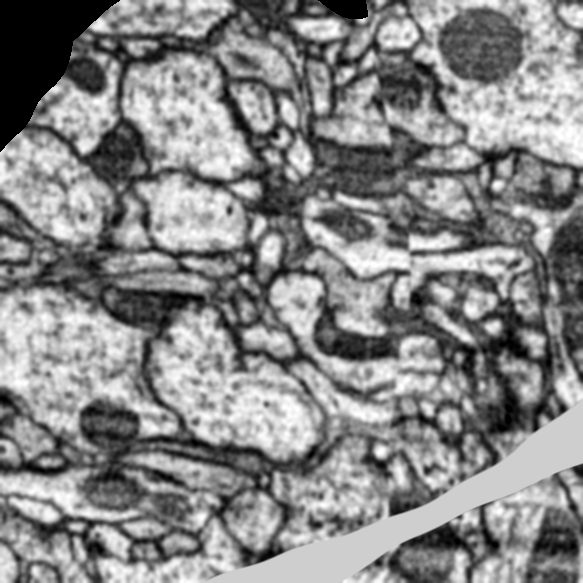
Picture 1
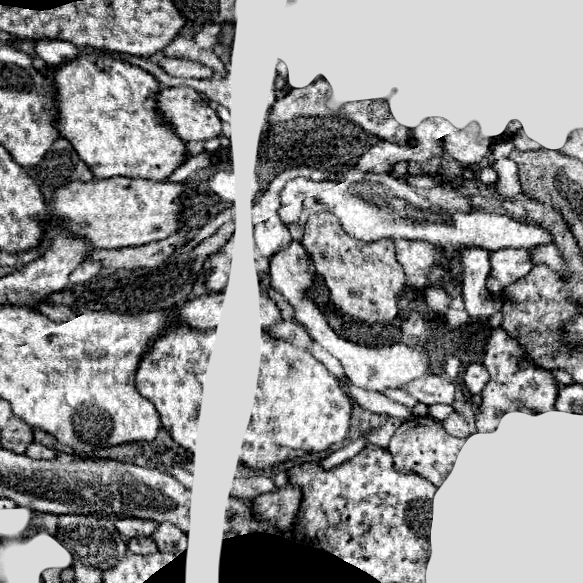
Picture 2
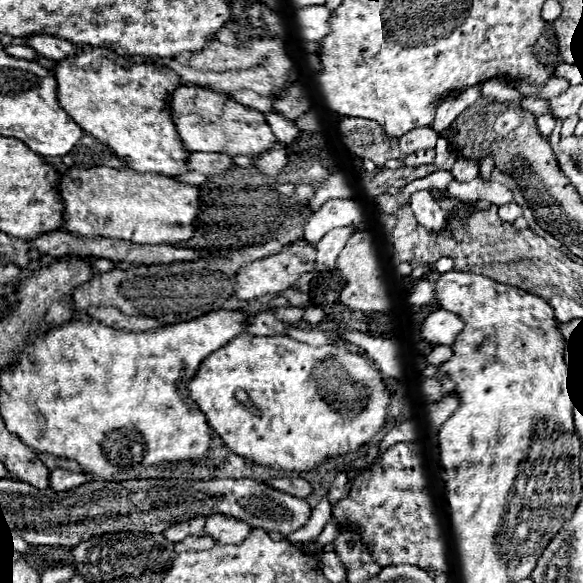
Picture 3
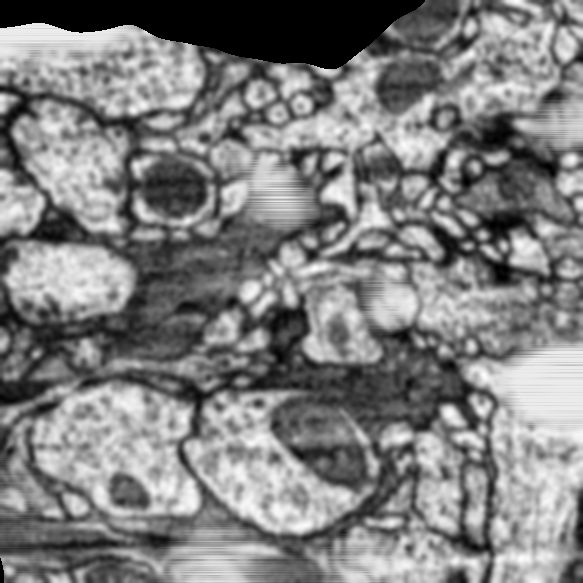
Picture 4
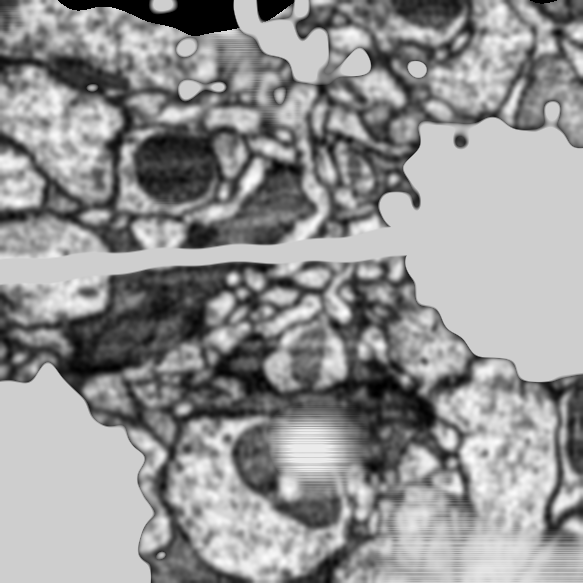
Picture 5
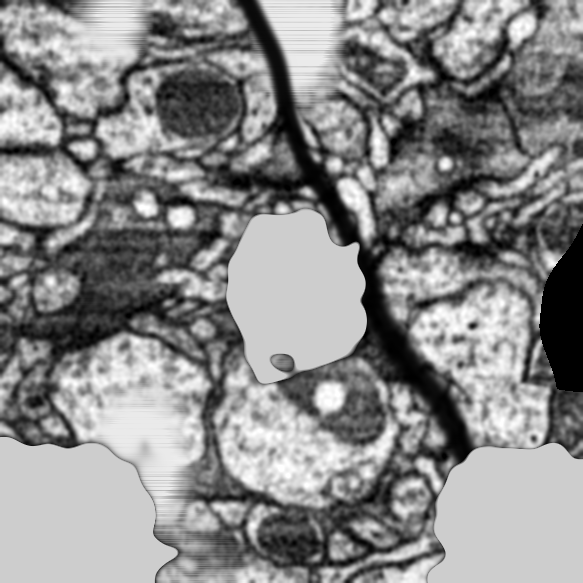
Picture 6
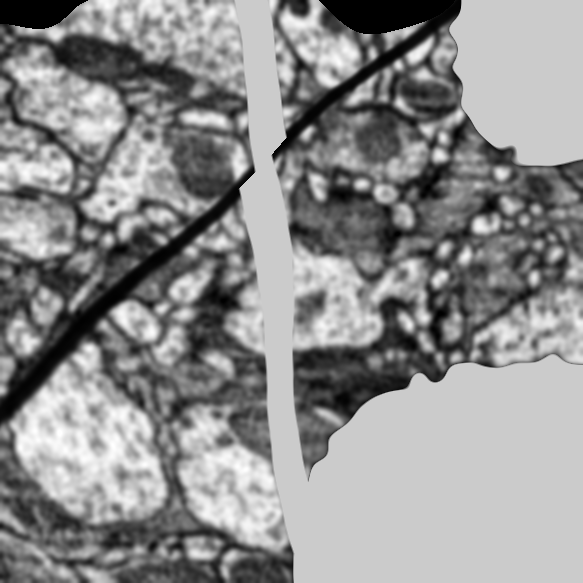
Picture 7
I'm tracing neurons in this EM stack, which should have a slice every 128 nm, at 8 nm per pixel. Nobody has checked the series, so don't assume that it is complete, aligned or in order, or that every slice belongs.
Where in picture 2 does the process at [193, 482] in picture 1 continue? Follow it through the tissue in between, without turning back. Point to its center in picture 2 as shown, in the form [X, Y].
[252, 488]

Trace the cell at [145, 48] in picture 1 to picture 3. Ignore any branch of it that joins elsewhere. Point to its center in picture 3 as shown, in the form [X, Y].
[57, 49]

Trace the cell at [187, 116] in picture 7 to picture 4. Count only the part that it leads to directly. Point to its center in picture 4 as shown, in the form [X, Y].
[509, 71]

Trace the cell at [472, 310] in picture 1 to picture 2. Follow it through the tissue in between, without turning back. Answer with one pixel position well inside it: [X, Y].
[476, 263]

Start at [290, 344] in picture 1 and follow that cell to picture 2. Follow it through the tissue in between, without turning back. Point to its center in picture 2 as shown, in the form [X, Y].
[79, 374]

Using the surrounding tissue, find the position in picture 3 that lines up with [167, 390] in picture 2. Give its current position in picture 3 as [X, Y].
[216, 393]

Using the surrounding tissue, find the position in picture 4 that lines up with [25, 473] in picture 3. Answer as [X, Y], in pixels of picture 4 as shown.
[35, 504]

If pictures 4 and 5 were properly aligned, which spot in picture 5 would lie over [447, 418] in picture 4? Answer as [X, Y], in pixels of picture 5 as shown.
[415, 453]

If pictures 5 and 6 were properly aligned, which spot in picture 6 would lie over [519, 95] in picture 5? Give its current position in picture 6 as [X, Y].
[515, 64]

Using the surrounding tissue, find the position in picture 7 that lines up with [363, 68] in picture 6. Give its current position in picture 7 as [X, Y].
[408, 102]

